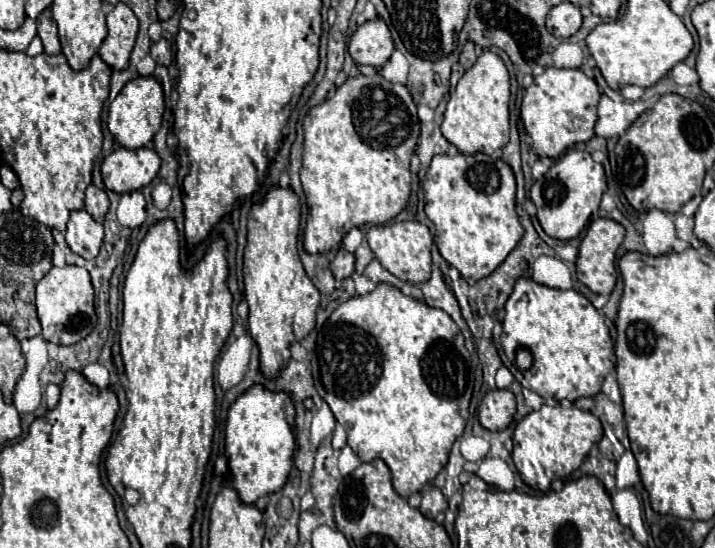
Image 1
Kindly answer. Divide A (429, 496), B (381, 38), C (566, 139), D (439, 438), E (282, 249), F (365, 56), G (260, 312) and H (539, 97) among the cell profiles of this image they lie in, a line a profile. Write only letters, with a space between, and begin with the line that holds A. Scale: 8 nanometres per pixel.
A
B F
C H
D
E G

